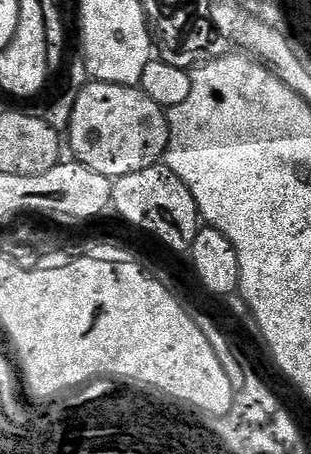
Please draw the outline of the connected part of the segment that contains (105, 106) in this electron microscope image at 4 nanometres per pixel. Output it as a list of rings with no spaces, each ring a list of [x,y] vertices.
[[[87,82],[74,96],[74,108],[68,128],[68,151],[75,160],[96,173],[104,173],[112,181],[128,177],[128,173],[140,173],[140,169],[157,167],[163,162],[166,146],[170,140],[170,126],[166,120],[166,111],[152,101],[138,87],[125,87],[111,83]]]

